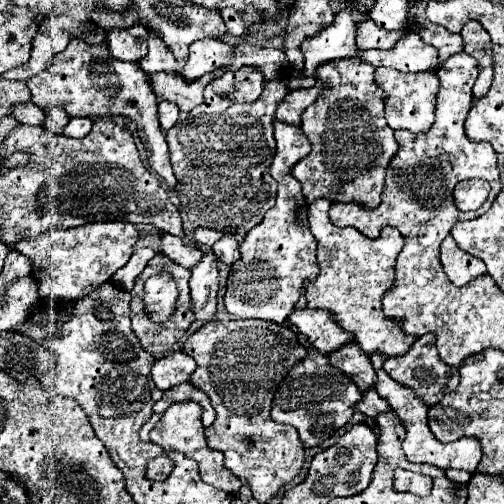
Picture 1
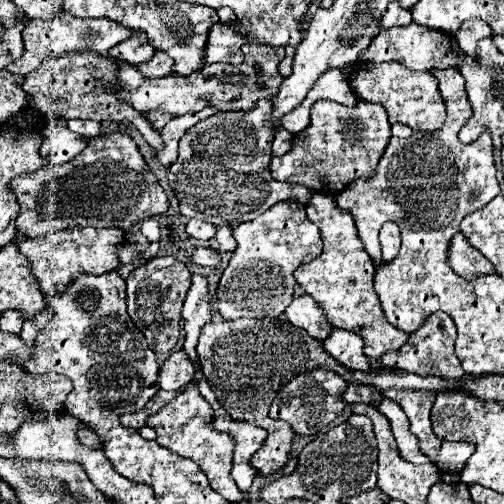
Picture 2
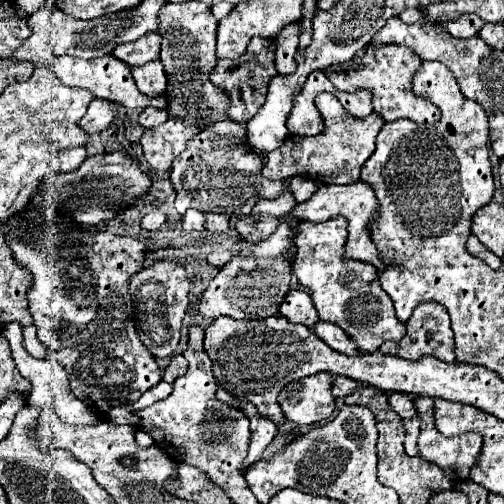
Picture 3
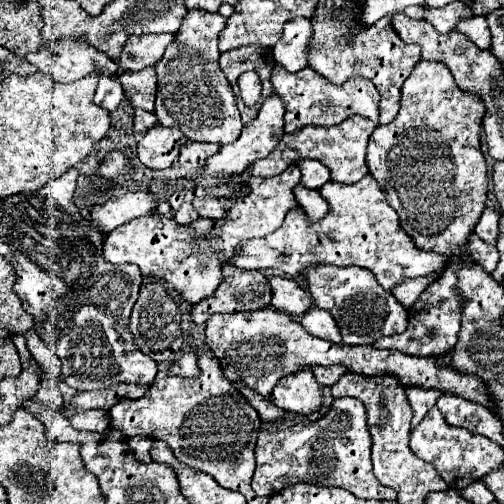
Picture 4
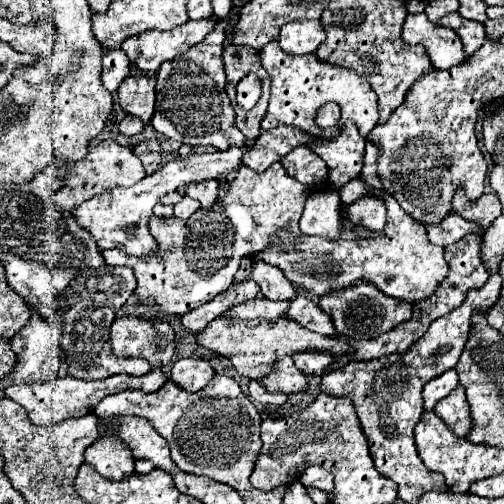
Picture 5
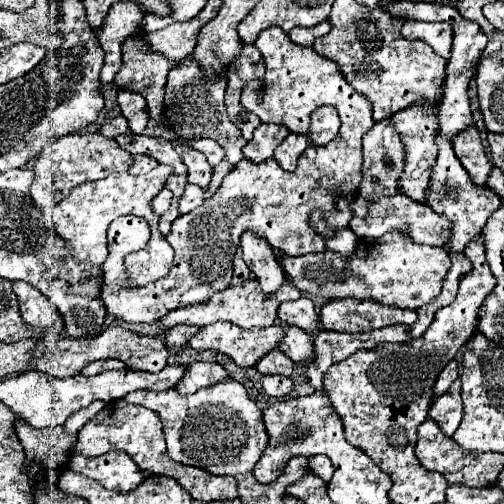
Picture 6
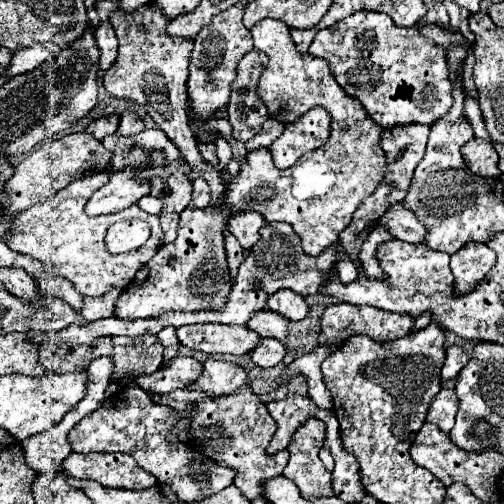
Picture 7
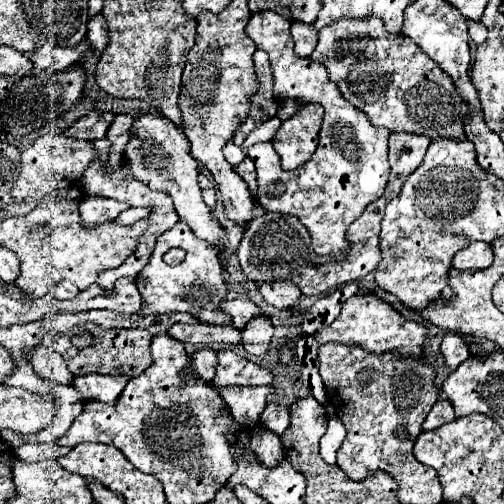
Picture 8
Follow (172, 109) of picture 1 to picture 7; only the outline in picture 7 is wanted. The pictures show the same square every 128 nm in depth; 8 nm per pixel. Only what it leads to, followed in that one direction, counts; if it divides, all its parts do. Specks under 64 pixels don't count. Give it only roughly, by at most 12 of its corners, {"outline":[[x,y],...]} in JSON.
{"outline":[[116,114],[90,122],[86,132],[102,140],[118,130]]}

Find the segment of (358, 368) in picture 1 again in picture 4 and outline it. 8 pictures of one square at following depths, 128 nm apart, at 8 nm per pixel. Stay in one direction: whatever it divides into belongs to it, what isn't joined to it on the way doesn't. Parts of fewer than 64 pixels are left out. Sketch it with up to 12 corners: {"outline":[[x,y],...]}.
{"outline":[[318,308],[300,316],[312,336],[342,344],[334,318]]}

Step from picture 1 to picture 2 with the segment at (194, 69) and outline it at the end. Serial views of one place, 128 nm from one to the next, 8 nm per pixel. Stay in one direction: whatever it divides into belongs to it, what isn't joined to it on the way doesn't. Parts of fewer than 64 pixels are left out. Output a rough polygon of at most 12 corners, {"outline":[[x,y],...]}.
{"outline":[[218,22],[208,32],[204,66],[240,64],[246,38],[234,24]]}

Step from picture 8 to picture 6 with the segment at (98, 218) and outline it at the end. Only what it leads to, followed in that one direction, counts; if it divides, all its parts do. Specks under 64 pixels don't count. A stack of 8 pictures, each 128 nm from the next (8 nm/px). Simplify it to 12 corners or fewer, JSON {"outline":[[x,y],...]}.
{"outline":[[134,156],[130,174],[146,174],[158,162],[150,156]]}

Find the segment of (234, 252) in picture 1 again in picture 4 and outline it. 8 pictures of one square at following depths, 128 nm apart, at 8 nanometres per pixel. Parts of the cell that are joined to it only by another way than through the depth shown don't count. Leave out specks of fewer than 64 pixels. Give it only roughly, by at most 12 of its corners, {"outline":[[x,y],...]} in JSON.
{"outline":[[202,198],[194,208],[202,218],[220,220],[226,210],[220,200]]}

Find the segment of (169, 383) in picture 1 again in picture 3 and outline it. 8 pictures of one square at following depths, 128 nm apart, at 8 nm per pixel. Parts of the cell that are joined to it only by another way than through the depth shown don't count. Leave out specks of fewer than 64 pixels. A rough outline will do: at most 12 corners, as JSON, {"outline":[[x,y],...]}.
{"outline":[[174,356],[164,370],[164,382],[174,382],[188,370],[186,358]]}

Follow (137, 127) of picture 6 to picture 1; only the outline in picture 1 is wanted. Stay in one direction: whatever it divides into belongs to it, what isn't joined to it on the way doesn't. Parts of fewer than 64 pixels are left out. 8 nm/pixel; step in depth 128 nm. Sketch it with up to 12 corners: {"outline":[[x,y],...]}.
{"outline":[[150,32],[138,64],[148,74],[176,72],[170,48]]}

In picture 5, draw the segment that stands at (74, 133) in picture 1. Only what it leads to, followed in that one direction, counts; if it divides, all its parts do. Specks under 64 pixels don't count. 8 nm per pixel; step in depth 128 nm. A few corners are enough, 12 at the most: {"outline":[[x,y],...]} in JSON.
{"outline":[[106,50],[102,84],[116,92],[130,74],[130,60],[122,50]]}

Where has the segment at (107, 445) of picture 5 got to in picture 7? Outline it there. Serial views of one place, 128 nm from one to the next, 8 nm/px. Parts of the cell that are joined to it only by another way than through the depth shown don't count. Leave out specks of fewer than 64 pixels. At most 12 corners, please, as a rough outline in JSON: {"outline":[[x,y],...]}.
{"outline":[[76,454],[64,472],[108,488],[152,488],[128,454]]}

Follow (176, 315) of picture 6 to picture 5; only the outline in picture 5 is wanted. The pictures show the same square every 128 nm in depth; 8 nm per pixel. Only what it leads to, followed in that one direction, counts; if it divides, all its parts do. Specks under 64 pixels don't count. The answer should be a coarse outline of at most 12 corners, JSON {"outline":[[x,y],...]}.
{"outline":[[256,300],[228,310],[224,316],[276,320],[284,316],[290,302]]}

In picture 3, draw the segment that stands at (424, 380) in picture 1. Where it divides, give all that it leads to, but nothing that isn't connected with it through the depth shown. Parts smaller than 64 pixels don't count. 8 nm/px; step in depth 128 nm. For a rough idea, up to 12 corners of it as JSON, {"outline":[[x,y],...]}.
{"outline":[[436,302],[420,304],[400,342],[384,342],[386,356],[450,362],[454,332]]}

